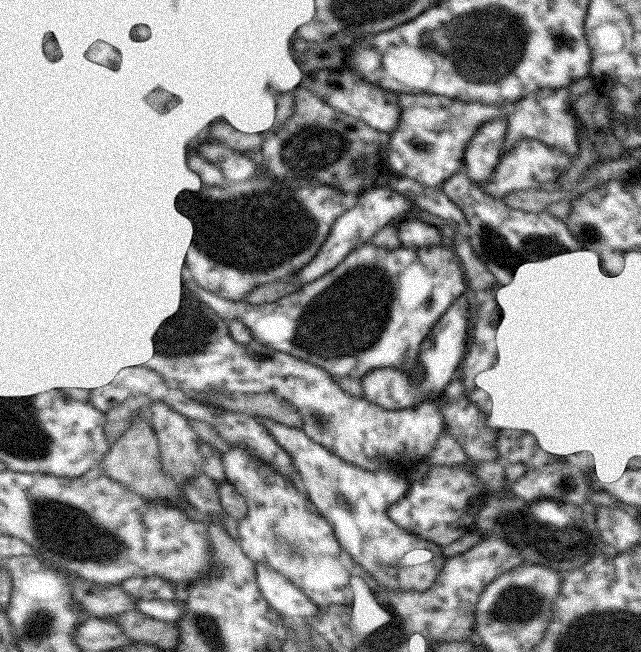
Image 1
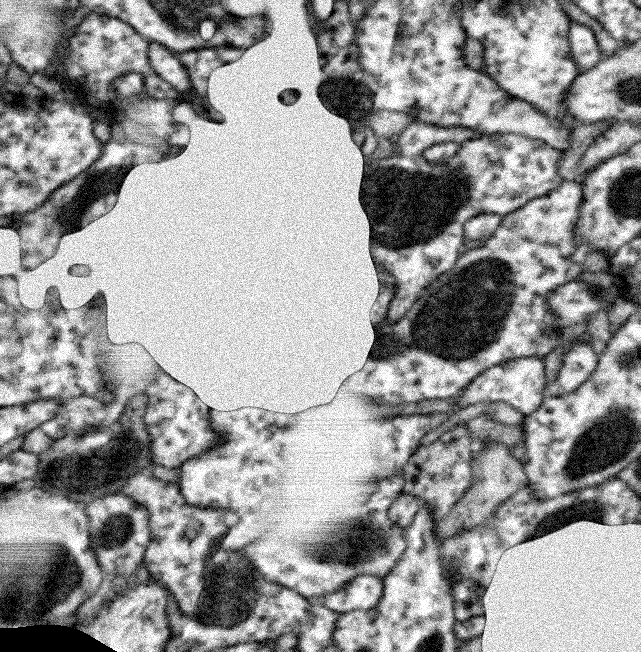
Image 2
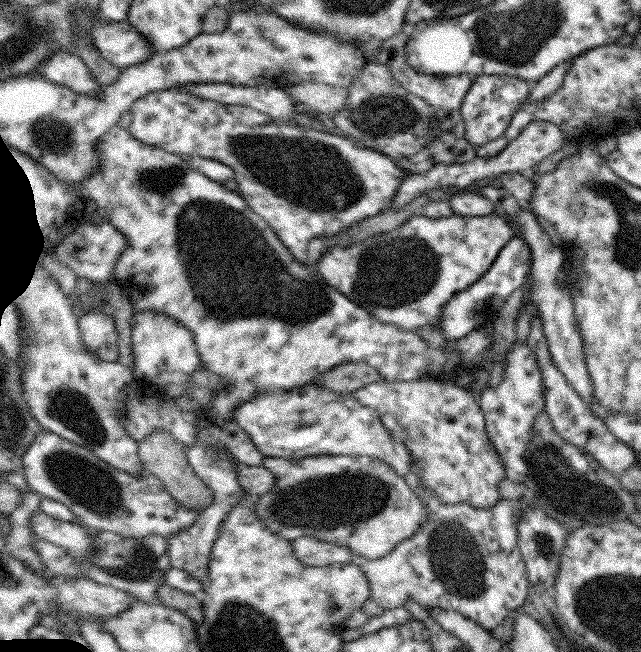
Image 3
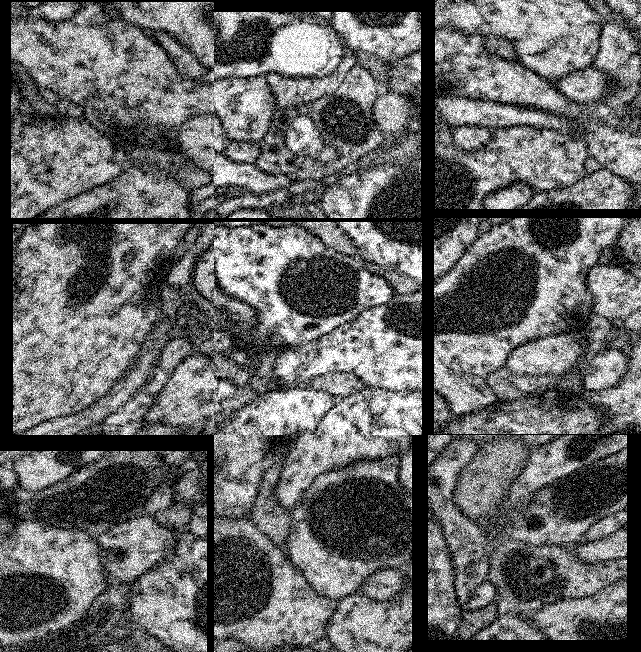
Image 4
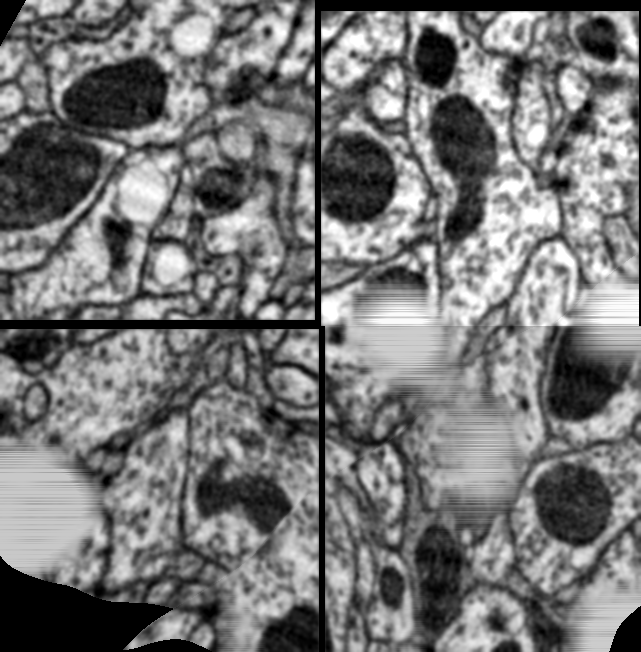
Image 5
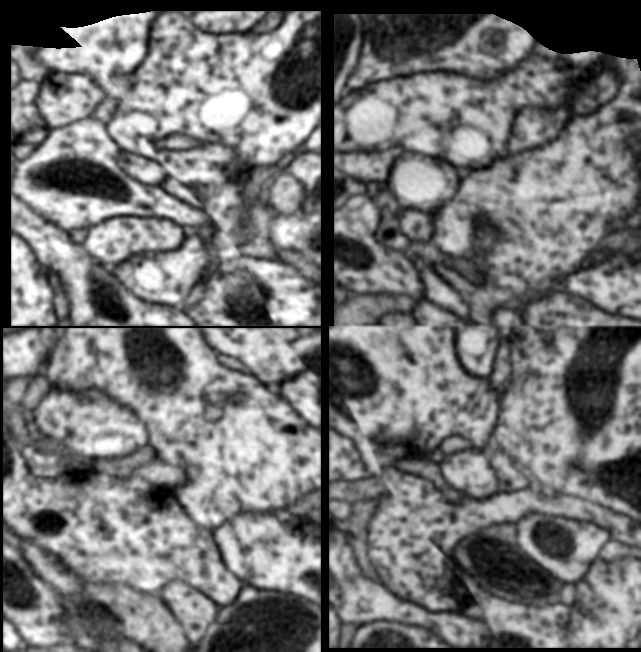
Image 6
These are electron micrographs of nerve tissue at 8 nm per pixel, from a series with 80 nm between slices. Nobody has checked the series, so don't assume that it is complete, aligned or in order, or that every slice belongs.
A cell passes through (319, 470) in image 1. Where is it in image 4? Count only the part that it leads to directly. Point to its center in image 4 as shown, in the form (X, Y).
(244, 437)

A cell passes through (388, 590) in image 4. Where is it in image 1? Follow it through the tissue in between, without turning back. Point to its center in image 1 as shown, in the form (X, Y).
(284, 596)

